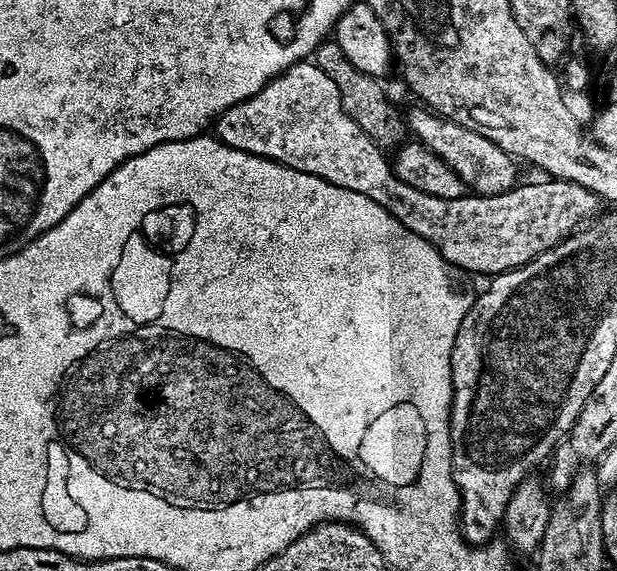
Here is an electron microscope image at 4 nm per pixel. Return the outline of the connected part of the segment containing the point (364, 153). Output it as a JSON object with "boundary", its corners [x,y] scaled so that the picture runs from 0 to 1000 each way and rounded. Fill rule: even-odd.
{"boundary":[[[506,105],[481,109],[470,123],[460,123],[451,137],[434,144],[413,168],[368,189],[368,196],[361,196],[348,215],[348,240],[382,263],[421,277],[438,277],[441,284],[498,301],[504,308],[517,308],[549,329],[569,329],[569,336],[582,336],[595,343],[595,350],[608,350],[608,357],[634,371],[634,378],[640,378],[647,392],[700,427],[729,468],[742,466],[767,480],[801,483],[818,473],[841,471],[895,434],[901,424],[921,417],[937,398],[953,391],[971,368],[966,340],[930,319],[908,315],[857,319],[853,326],[840,322],[814,340],[781,340],[741,349],[713,349],[712,343],[694,342],[692,336],[669,329],[642,305],[626,264],[605,249],[601,238],[595,238],[595,231],[582,224],[582,217],[575,217],[575,210],[556,189],[549,154],[543,154],[536,133],[530,133],[530,126],[524,126],[524,119],[517,119]]]}

